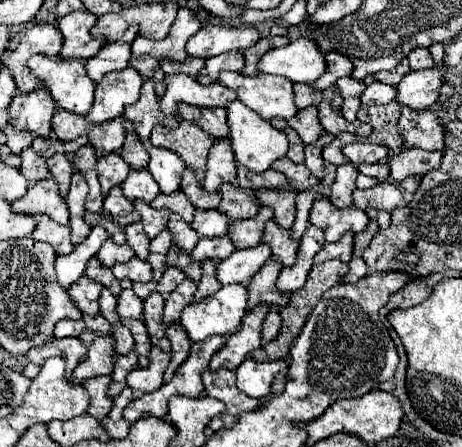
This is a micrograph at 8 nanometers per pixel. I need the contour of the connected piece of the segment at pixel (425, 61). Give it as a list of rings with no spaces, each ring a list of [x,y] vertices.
[[[416,48],[416,50],[412,50],[408,54],[408,60],[410,60],[410,68],[412,70],[424,70],[424,68],[432,68],[434,66],[434,60],[432,60],[428,48]]]

